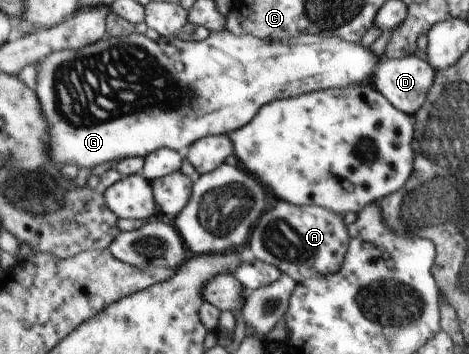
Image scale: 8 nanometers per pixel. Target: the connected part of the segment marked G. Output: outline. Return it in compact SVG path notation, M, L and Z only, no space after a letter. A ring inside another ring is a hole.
M227 29L213 31L204 41L181 41L177 37L162 37L160 41L155 41L147 35L135 33L111 37L84 49L55 51L37 64L40 77L36 89L42 98L45 113L53 123L51 165L59 165L59 169L65 169L67 165L93 169L109 161L123 161L129 157L147 158L162 148L188 152L205 137L238 132L237 129L249 125L259 111L275 99L372 83L382 58L376 56L367 45L336 36L305 33L286 41L265 40L253 35L235 35ZM99 101L111 101L111 109L107 111L107 107L103 107Z

